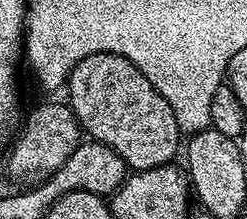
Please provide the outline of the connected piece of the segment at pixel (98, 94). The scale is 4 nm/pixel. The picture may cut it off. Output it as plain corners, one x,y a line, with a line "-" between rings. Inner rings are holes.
93,53
85,61
77,61
67,76
66,91
82,130
94,142
113,149
132,172
166,167
178,151
180,154
181,132
173,109
169,109
169,101
149,85
149,77
133,61
117,53

